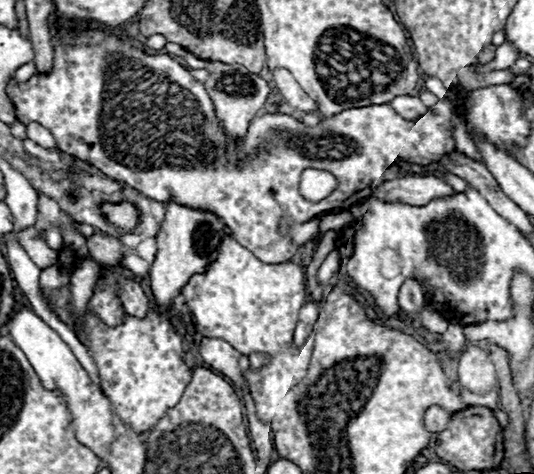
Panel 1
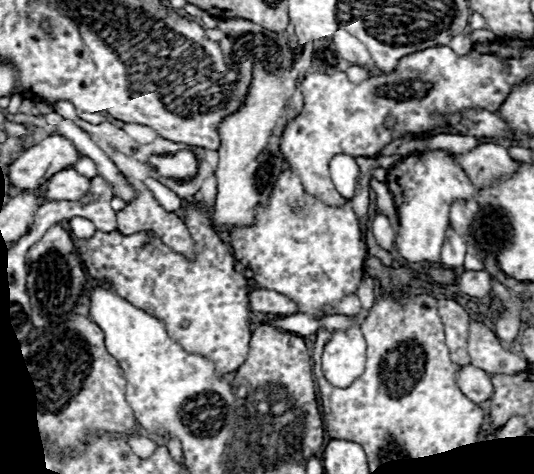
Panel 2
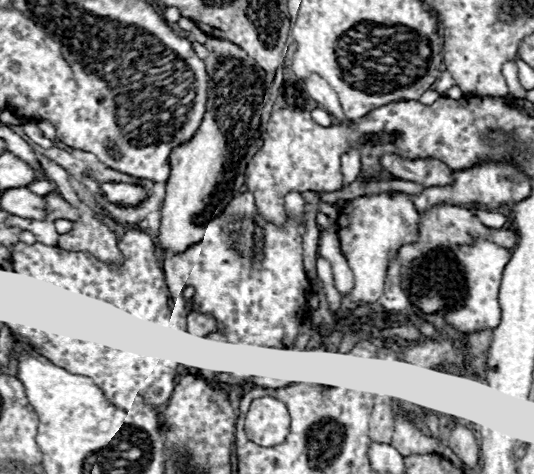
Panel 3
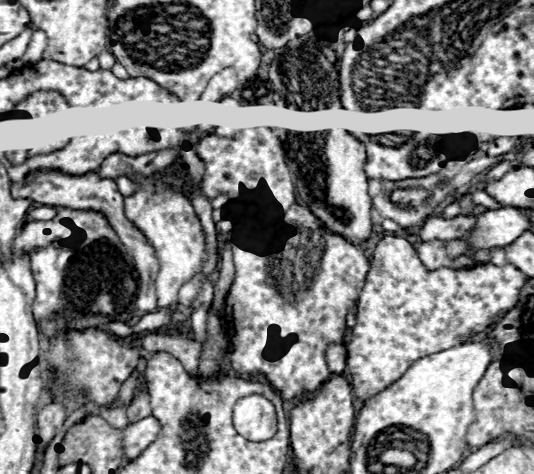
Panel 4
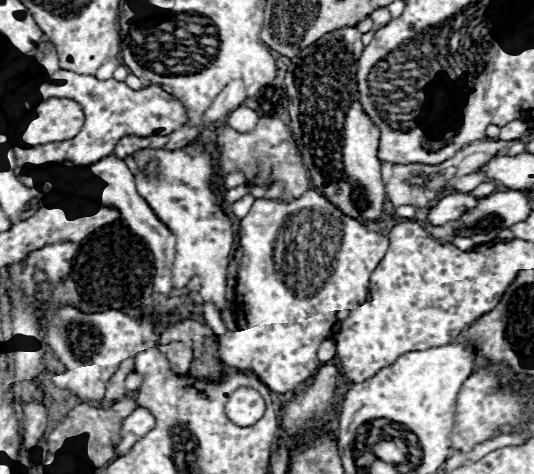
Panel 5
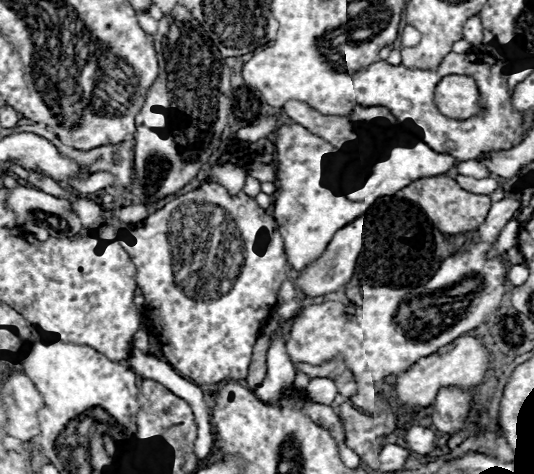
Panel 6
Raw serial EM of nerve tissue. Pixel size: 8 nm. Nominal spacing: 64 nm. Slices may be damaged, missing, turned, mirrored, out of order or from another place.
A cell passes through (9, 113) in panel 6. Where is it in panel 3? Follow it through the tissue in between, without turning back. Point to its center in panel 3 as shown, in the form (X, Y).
(32, 130)

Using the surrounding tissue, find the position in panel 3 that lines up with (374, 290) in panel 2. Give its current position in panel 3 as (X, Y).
(313, 328)

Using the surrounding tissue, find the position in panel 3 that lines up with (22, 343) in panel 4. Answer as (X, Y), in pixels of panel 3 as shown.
(509, 343)

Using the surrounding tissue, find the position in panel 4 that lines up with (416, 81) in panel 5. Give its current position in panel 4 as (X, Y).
(404, 74)

